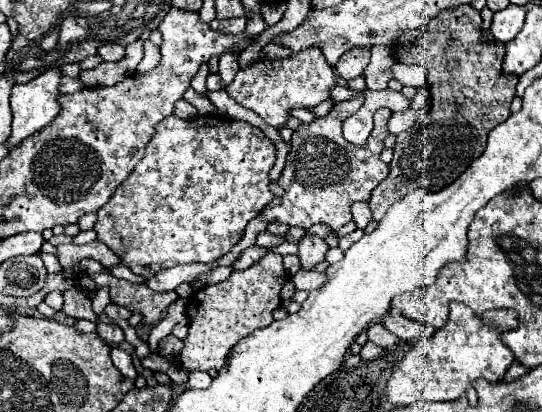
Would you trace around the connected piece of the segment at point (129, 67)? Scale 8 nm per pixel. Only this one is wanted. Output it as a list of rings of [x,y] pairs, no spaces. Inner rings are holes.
[[[136,40],[132,44],[126,46],[126,54],[122,60],[118,62],[110,62],[110,64],[98,64],[92,70],[82,70],[78,80],[86,86],[86,88],[98,88],[98,86],[116,86],[120,80],[124,80],[126,76],[136,72],[136,66],[142,60],[142,40]]]

